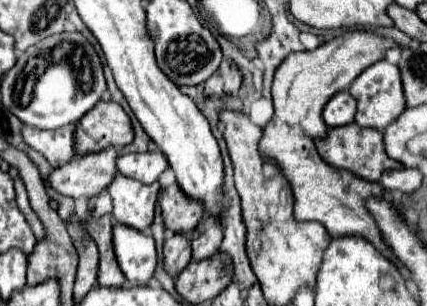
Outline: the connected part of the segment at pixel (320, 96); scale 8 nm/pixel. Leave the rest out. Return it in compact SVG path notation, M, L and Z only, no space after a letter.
M347 31L313 51L291 53L291 57L287 57L287 61L283 61L283 65L275 71L271 85L275 115L263 129L263 139L259 143L261 153L275 159L283 175L289 179L295 193L295 217L299 221L319 221L331 237L361 235L389 259L393 259L391 251L383 245L383 237L379 237L375 221L367 217L363 197L367 197L367 193L383 193L383 197L391 197L379 183L369 183L349 171L331 167L319 157L313 139L327 135L327 125L321 113L329 97L349 89L359 73L385 59L385 53L393 47L397 47L393 39L381 37L373 31Z

